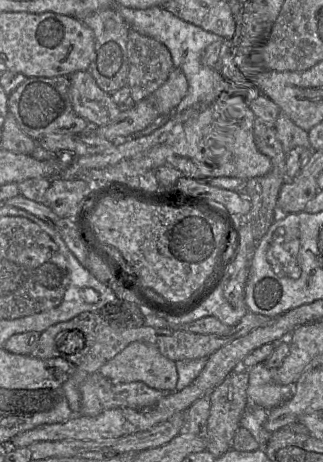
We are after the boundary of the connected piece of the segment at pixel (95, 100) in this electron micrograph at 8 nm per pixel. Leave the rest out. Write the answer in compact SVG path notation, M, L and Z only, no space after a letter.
M87 70L77 71L69 76L69 95L75 113L85 119L90 126L101 126L114 120L122 109L122 106L113 102L110 94L97 86Z

